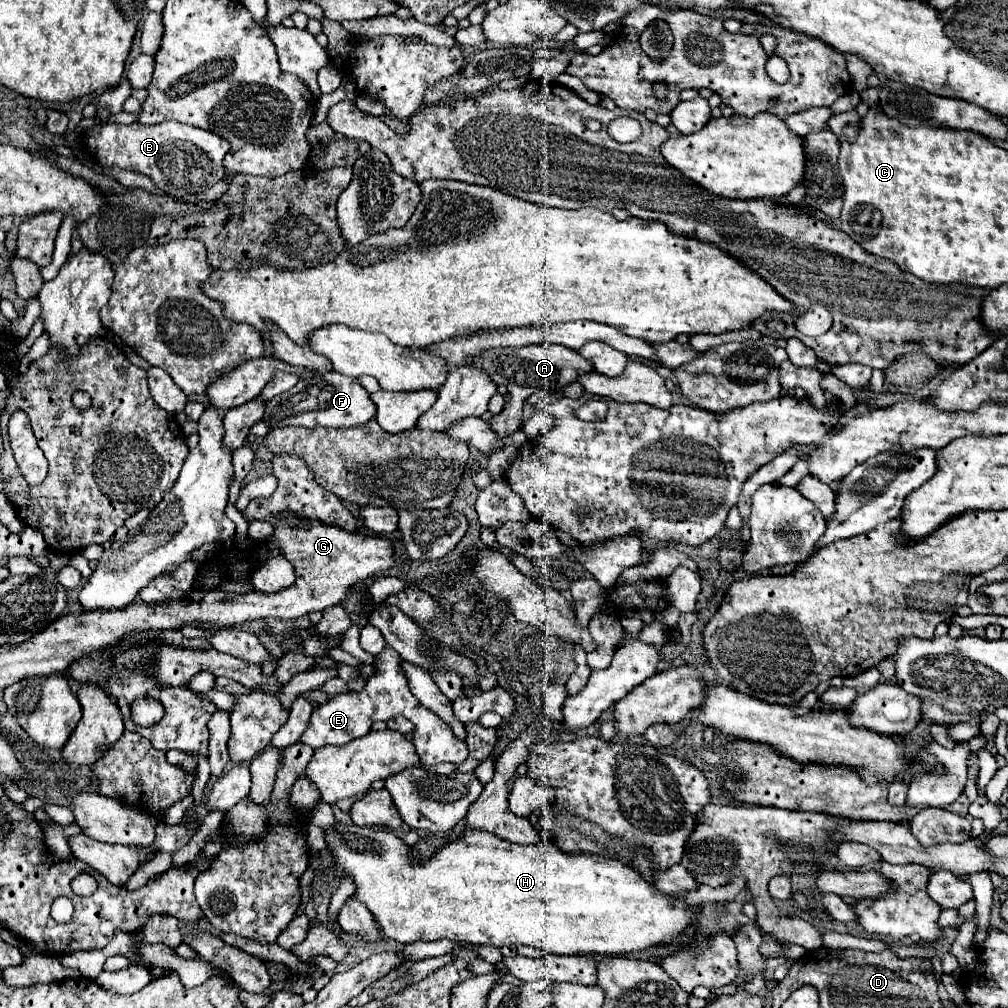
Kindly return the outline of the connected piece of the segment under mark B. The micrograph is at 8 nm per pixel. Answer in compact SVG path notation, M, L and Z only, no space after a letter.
M99 122L83 136L87 150L103 166L117 166L147 174L161 190L173 196L203 192L225 176L223 156L229 152L229 142L215 136L213 132L189 124L161 122L155 126L147 126L141 122L133 122L125 126L113 122Z

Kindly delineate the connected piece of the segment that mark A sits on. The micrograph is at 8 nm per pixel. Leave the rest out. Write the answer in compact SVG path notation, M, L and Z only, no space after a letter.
M533 344L533 346L525 346L525 348L493 348L493 350L483 352L479 358L475 358L473 364L479 368L485 368L491 374L495 384L503 384L509 390L508 404L499 414L488 421L493 432L497 432L497 436L501 440L521 429L523 402L529 398L529 394L535 394L539 390L563 392L565 386L579 380L579 374L593 370L589 360L581 358L575 350L569 350L561 344Z

